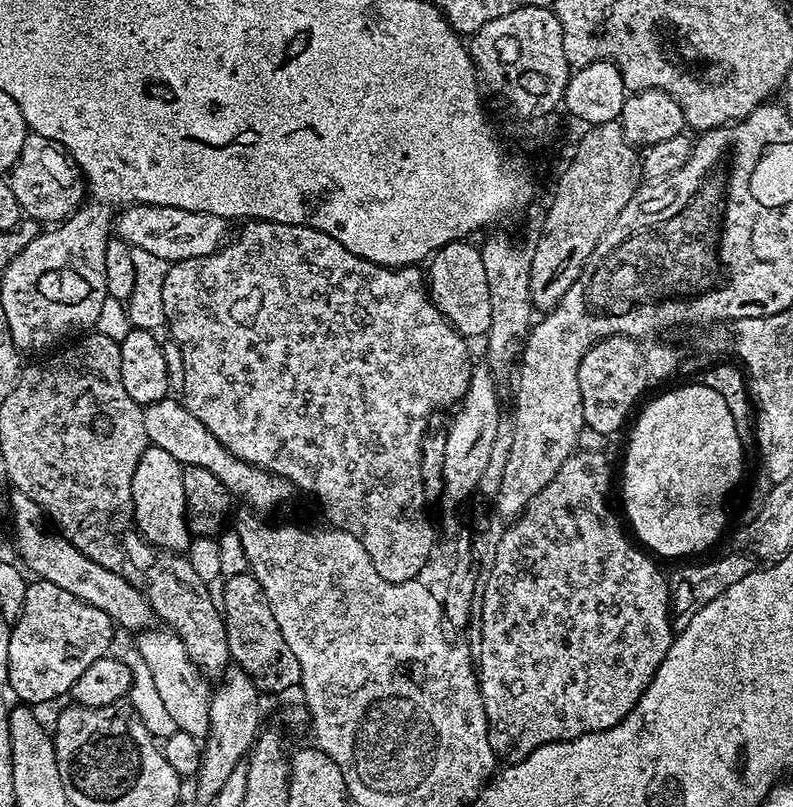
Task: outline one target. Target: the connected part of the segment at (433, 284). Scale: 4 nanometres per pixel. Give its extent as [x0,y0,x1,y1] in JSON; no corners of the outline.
[426,240,492,337]

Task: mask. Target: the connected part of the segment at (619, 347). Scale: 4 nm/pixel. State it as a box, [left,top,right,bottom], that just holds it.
[578,336,650,438]

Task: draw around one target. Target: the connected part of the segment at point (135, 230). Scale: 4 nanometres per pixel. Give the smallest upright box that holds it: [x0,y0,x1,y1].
[114,204,229,262]

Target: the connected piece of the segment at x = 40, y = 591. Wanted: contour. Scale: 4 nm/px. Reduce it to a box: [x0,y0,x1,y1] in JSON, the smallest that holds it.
[8,578,114,706]

